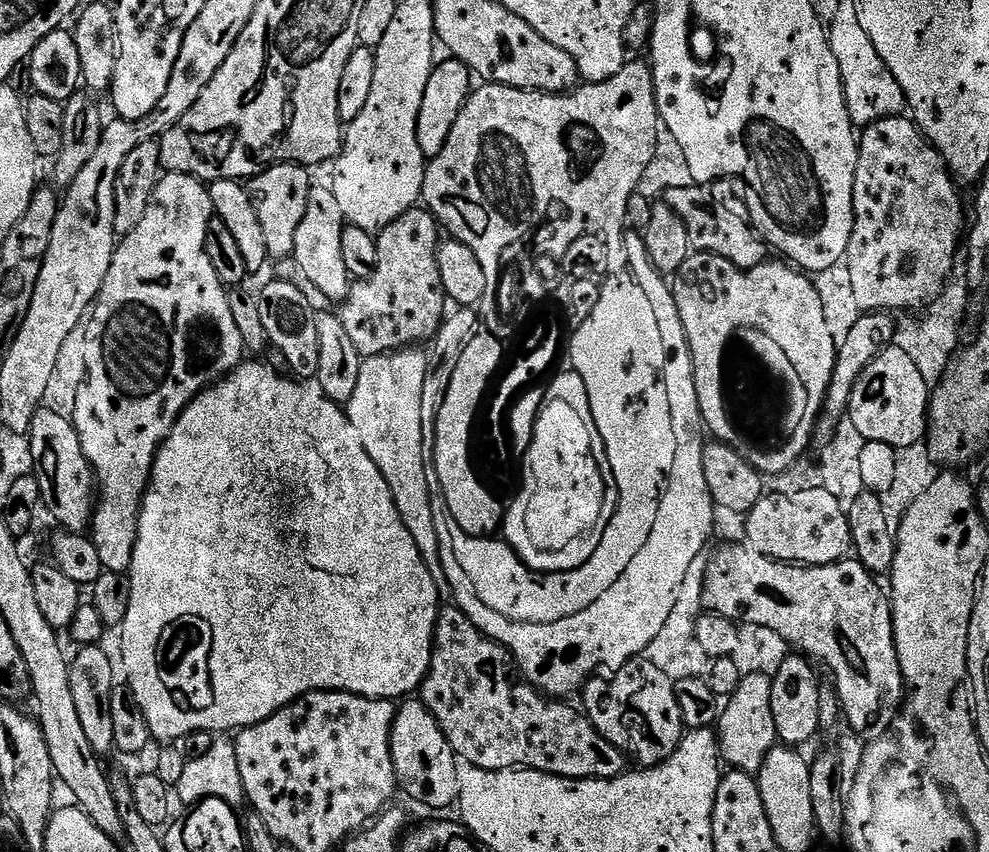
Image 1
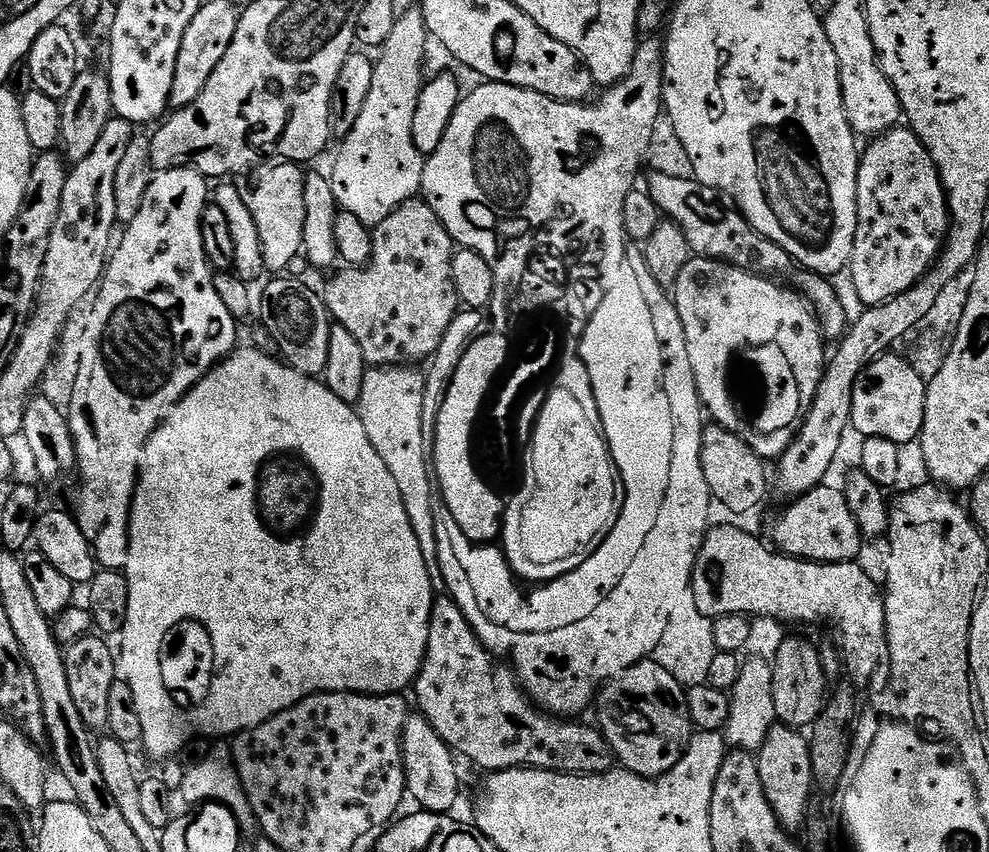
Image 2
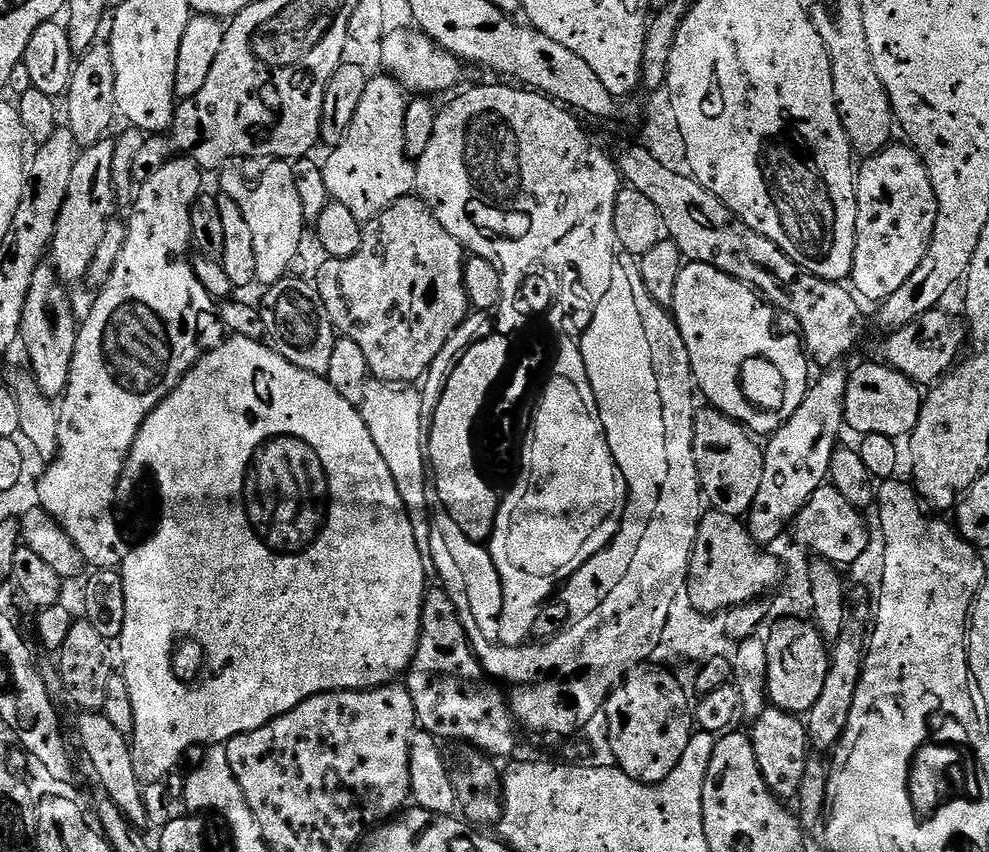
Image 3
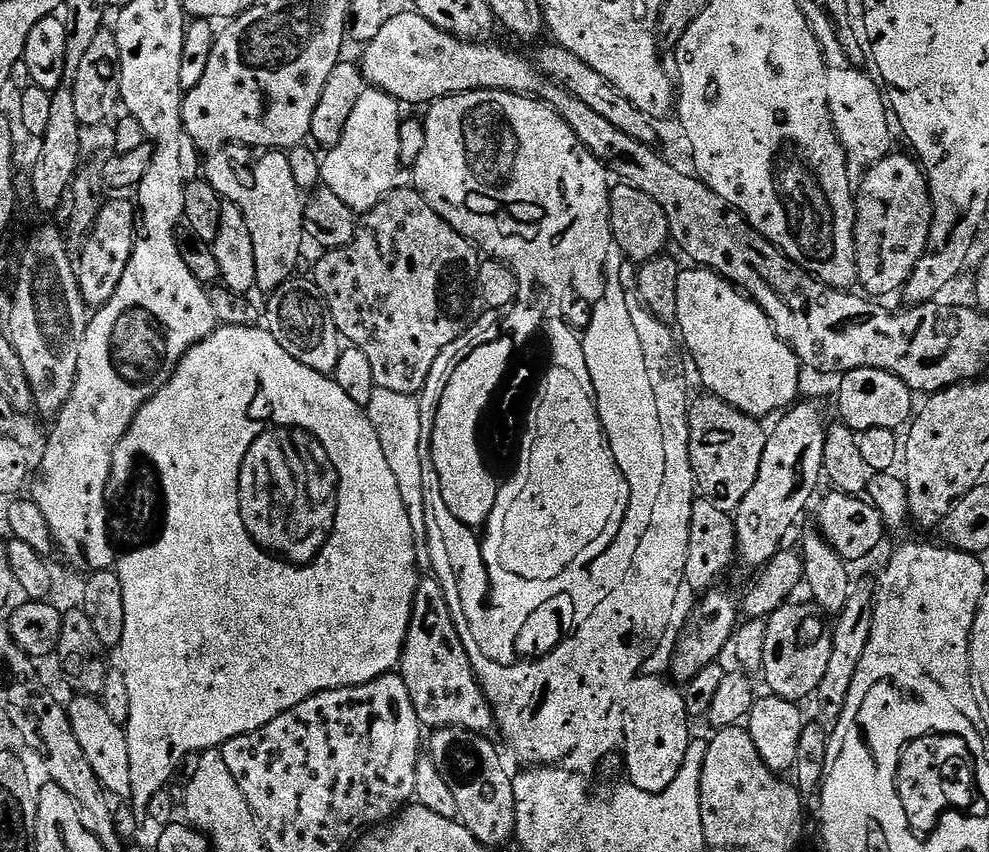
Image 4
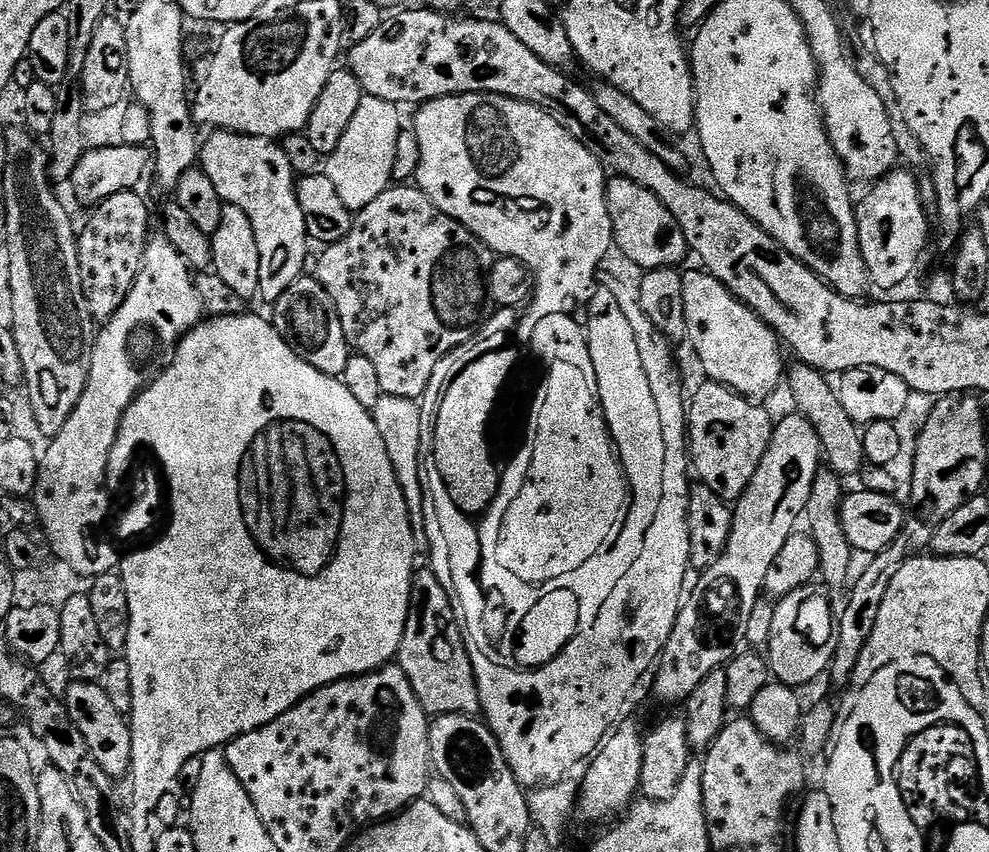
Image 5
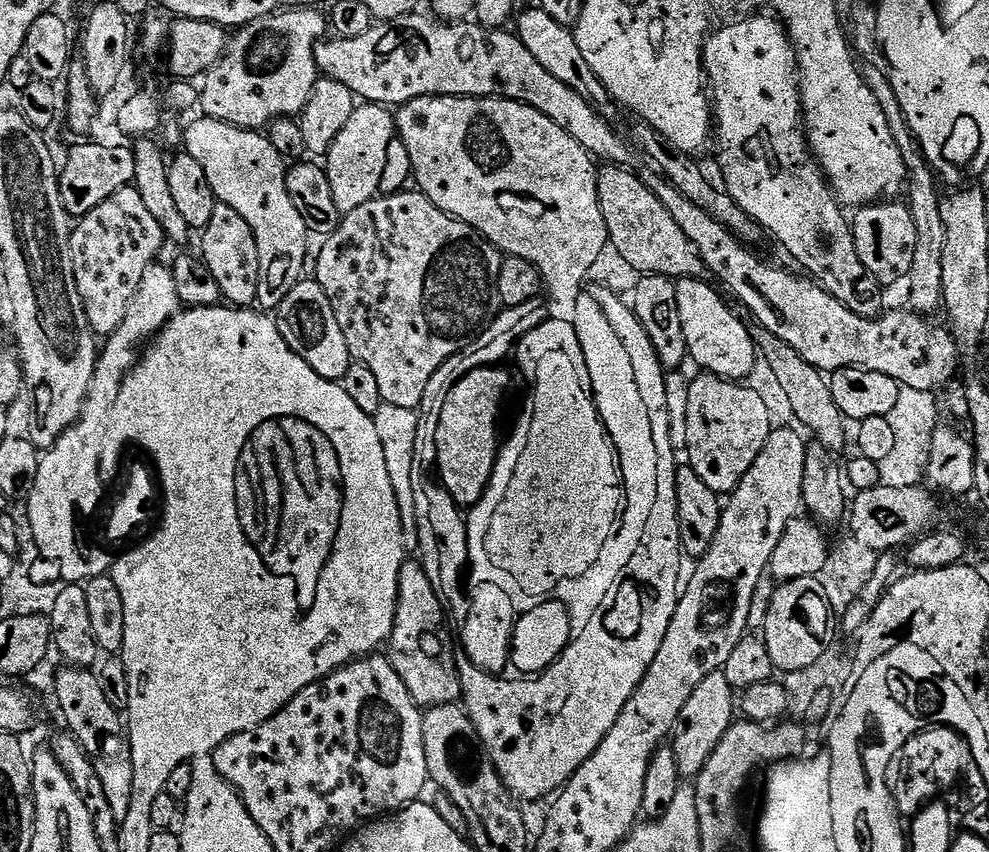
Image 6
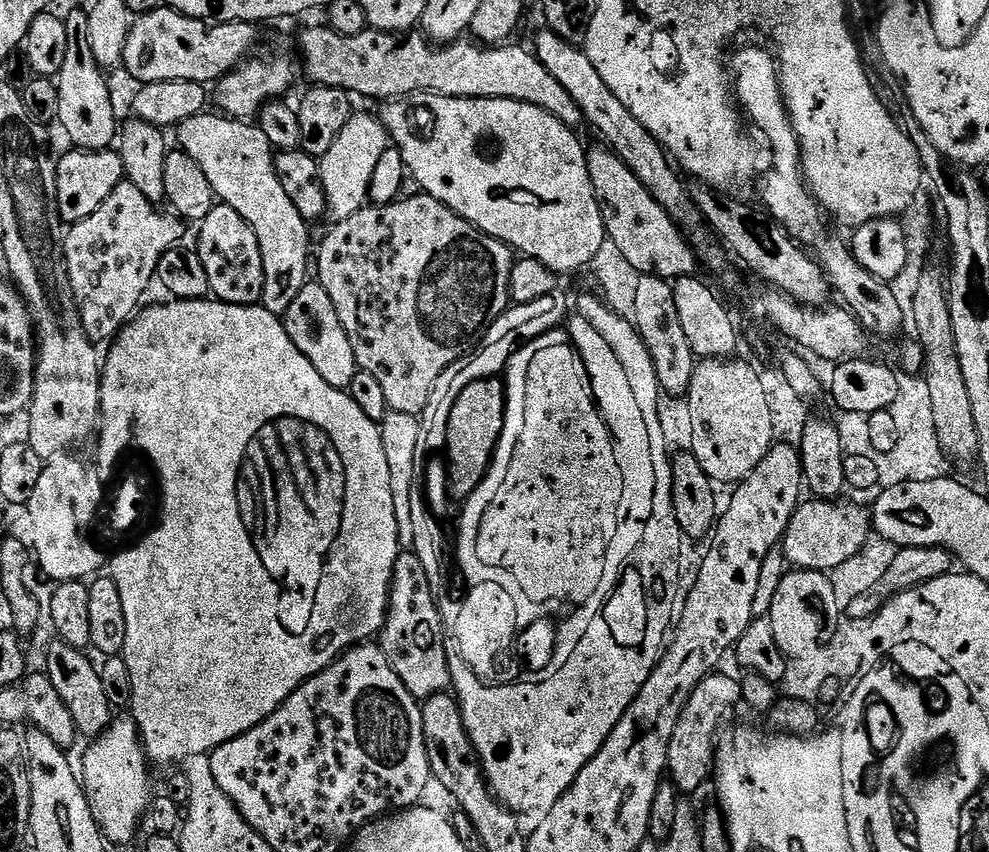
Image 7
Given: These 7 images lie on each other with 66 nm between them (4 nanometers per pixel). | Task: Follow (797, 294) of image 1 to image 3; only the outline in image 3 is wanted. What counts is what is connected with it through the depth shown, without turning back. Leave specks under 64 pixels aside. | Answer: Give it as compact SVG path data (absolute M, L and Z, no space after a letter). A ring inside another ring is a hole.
M688 262L678 274L670 311L682 334L682 342L686 342L692 363L692 379L698 385L699 395L701 392L711 407L746 429L756 424L755 435L764 438L764 428L768 428L772 420L787 423L794 410L802 406L810 387L810 357L795 335L776 336L774 322L777 313L750 285L730 274L722 274L722 270L714 266ZM758 354L770 358L771 364L780 364L780 372L784 372L784 380L788 380L788 392L784 392L784 404L788 404L788 408L772 408L776 416L772 416L772 412L764 416L763 410L749 408L740 388L740 367L749 357ZM780 412L784 412L784 416L780 416Z

